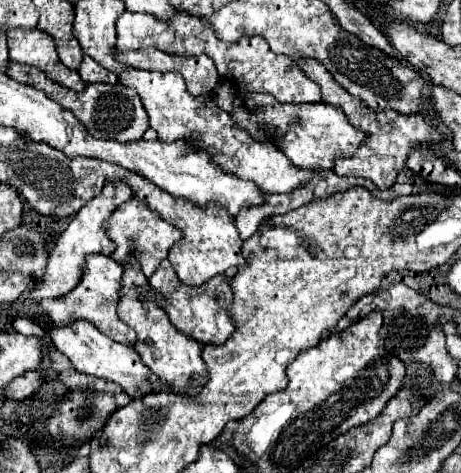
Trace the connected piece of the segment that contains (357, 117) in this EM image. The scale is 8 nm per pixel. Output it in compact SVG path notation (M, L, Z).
M298 54L290 56L290 58L302 68L302 72L306 72L306 76L310 80L314 80L322 88L322 102L334 104L334 106L342 106L348 122L354 128L358 128L358 130L368 134L368 138L362 142L362 146L358 148L358 152L352 158L338 160L338 164L334 166L334 172L340 172L340 176L362 176L362 178L372 180L378 188L386 190L386 188L390 188L394 184L398 172L406 164L410 148L414 148L414 146L438 148L438 144L442 142L442 134L438 134L432 126L428 126L420 114L404 116L400 112L392 112L392 110L376 112L364 100L348 94L336 80L332 80L332 74L324 68L322 62L314 60L314 58L298 56Z

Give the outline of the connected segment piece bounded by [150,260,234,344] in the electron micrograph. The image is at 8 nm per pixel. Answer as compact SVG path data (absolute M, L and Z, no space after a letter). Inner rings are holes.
M164 260L158 266L158 270L150 276L150 286L164 296L164 300L166 300L164 310L166 310L170 322L180 332L192 336L200 344L224 344L226 338L234 332L234 322L228 316L232 292L230 292L228 278L224 274L214 276L212 280L204 282L202 286L188 286L178 280L176 272L172 270L172 264L168 260Z

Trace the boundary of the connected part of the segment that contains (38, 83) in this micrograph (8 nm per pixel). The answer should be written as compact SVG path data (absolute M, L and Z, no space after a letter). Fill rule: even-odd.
M8 62L6 72L10 78L30 84L42 92L46 92L48 98L52 98L54 102L62 104L64 108L68 108L86 128L94 138L110 138L110 140L118 140L118 142L134 142L140 140L142 134L148 130L148 116L146 110L140 102L138 92L134 92L132 88L126 88L122 84L88 84L82 92L64 88L56 82L52 82L50 78L44 76L44 72L40 68L32 68L28 64L18 64L18 62Z

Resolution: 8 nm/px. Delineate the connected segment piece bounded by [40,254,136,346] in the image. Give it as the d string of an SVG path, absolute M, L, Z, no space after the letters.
M92 254L92 256L86 256L86 264L84 264L82 278L80 278L78 286L72 292L60 296L60 298L46 298L46 300L42 300L40 308L58 326L66 326L72 320L80 320L82 318L82 320L92 322L108 338L118 340L120 344L126 344L126 346L134 346L136 332L130 326L126 326L118 318L118 314L116 314L116 304L118 304L120 288L122 288L122 266L118 262L114 262L110 256Z

